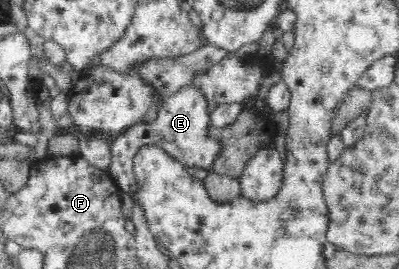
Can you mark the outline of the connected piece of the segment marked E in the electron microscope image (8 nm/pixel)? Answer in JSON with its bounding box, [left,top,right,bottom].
[108,84,219,192]

